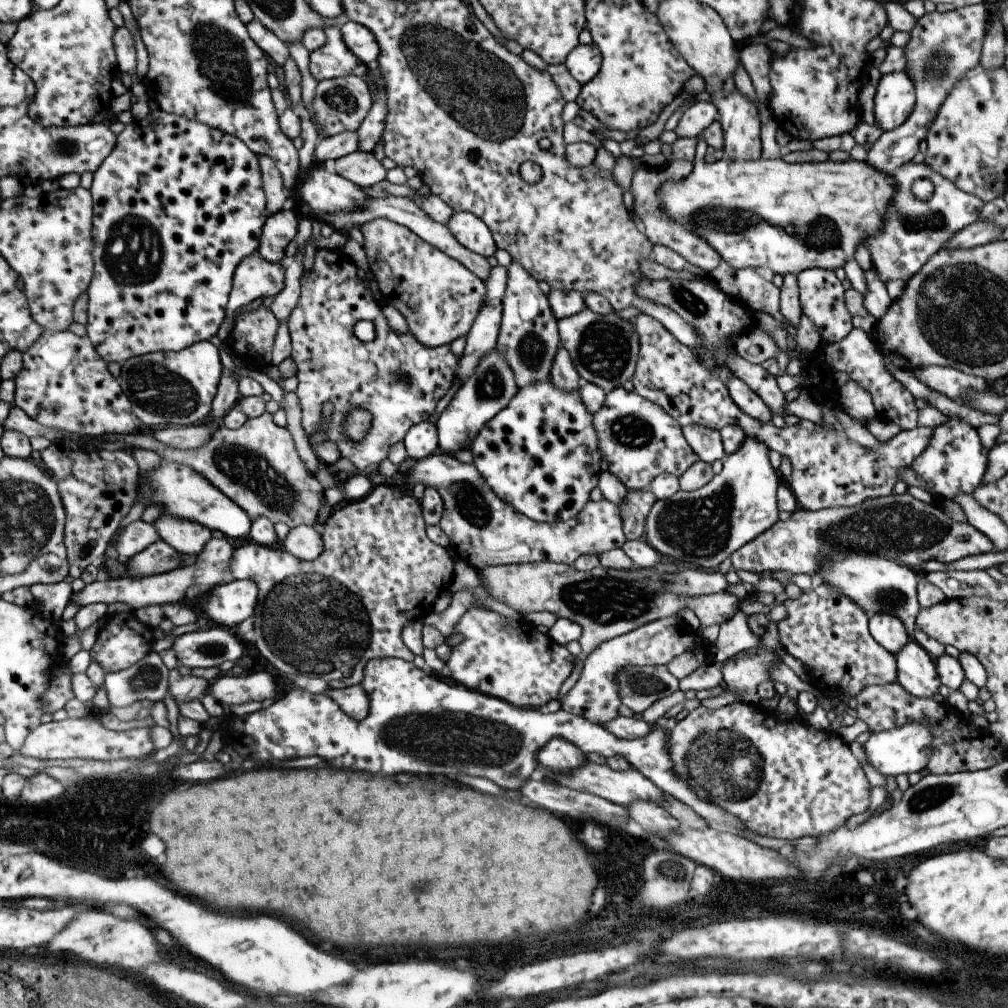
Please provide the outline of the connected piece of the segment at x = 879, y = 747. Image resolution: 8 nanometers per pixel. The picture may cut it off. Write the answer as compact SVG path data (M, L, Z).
M915 722L891 730L872 733L868 742L863 746L868 762L885 777L921 772L927 767L933 750L931 726L928 723Z

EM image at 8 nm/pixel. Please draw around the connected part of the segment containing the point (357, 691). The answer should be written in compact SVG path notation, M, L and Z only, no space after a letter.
M361 684L342 689L328 688L323 695L327 695L347 716L353 720L366 719L369 712L369 701Z

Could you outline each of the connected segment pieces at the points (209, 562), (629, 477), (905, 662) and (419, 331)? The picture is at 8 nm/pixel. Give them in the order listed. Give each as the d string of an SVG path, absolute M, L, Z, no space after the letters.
M212 536L204 546L203 552L198 555L199 560L196 565L190 567L179 567L168 573L151 575L144 577L118 577L107 579L105 582L96 582L86 585L84 590L78 595L73 594L71 600L77 602L81 607L95 603L124 603L132 610L144 608L151 605L163 605L165 603L175 603L185 601L189 593L196 587L201 591L210 592L214 586L224 585L233 581L229 572L229 561L235 549L224 539L219 540Z
M623 387L608 392L604 407L593 415L596 433L599 437L599 448L608 462L609 472L624 484L627 491L638 491L650 488L652 480L661 473L680 477L699 457L684 439L682 427L662 408L645 400L635 392L627 392Z
M909 642L897 653L893 654L897 667L897 683L899 683L910 695L923 698L931 698L938 693L941 685L935 662L928 652L921 648L916 642Z
M372 220L360 227L360 232L370 269L381 288L385 303L402 313L409 332L421 344L438 347L451 344L459 336L468 335L484 303L484 281L464 264L390 220Z

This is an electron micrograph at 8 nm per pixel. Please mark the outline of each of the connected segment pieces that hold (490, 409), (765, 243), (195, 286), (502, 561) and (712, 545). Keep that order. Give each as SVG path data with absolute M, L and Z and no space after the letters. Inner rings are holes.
M494 347L481 359L474 373L461 384L446 410L440 414L435 424L439 448L449 454L463 449L469 450L471 441L479 434L486 422L510 403L517 390L513 369L506 363L503 352Z
M698 136L698 138L699 142L697 143L695 160L693 161L693 172L688 177L677 182L668 180L663 183L657 191L657 196L659 197L663 214L668 216L668 219L680 224L680 227L692 232L697 238L704 240L717 253L720 260L730 264L731 268L769 268L775 274L782 276L791 273L798 275L805 269L815 267L834 271L836 268L843 267L847 259L853 258L859 243L863 243L869 237L874 237L883 228L883 214L893 198L893 179L890 175L872 169L865 161L858 162L850 159L846 162L828 160L822 163L786 163L783 159L744 161L743 159L723 157L721 160L709 164L704 160L707 154L707 143L702 136Z
M161 109L150 111L144 118L134 118L126 124L124 131L117 136L116 146L102 165L93 173L92 187L89 189L93 199L93 278L87 289L87 338L108 364L125 363L133 357L145 356L154 352L180 351L199 341L209 341L217 335L226 317L226 308L233 275L238 264L259 248L265 220L265 193L261 182L259 157L254 155L246 144L233 135L211 128L199 121L186 119L175 113L166 113Z
M432 454L422 460L415 460L415 466L411 474L399 475L403 478L403 488L408 491L416 483L425 486L436 487L444 502L445 510L439 523L444 534L450 539L450 547L457 556L464 558L467 564L476 571L482 571L487 567L497 565L505 566L521 563L538 563L541 561L553 561L573 566L575 561L583 555L600 555L603 552L621 548L626 541L622 527L622 520L619 514L619 506L608 500L592 502L591 500L582 508L582 511L572 519L563 522L540 523L523 516L517 512L510 504L502 501L488 487L482 479L478 470L473 464L465 464L449 455Z
M746 437L738 451L724 459L722 472L716 474L709 484L696 491L680 490L666 501L657 500L645 523L646 538L650 542L650 547L663 558L674 558L708 570L718 568L738 548L751 542L779 520L777 491L781 483L781 475L770 463L769 449L765 446L765 442L758 441L756 437Z

